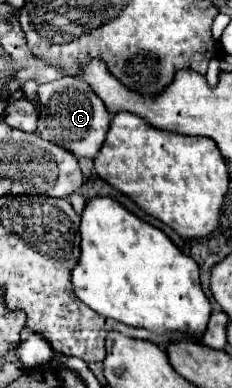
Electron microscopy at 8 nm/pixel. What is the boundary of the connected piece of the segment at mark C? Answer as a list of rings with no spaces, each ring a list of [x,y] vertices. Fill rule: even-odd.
[[[66,76],[48,84],[38,86],[40,94],[40,118],[38,118],[38,134],[44,140],[50,140],[58,146],[64,146],[70,150],[74,156],[88,156],[94,158],[106,138],[106,132],[110,128],[112,116],[108,114],[104,102],[84,84],[82,80],[74,76]]]

